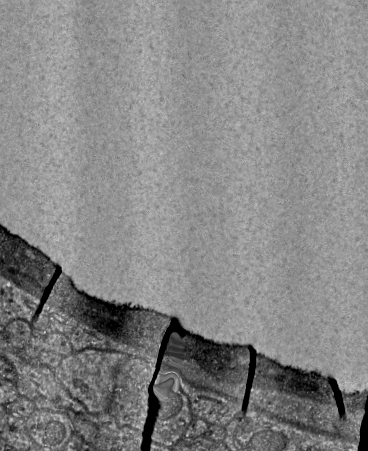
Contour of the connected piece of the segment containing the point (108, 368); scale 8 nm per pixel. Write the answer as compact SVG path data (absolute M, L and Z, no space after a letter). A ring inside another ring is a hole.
M86 349L63 357L60 365L53 370L72 398L80 402L89 413L102 414L108 411L111 404L115 371L129 357L118 352Z

